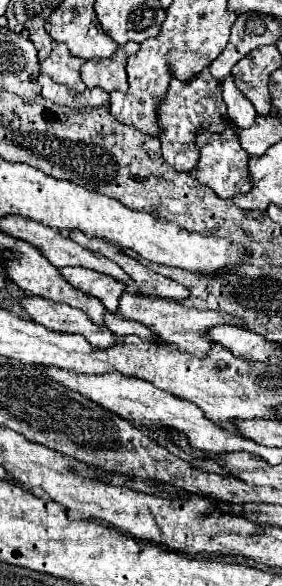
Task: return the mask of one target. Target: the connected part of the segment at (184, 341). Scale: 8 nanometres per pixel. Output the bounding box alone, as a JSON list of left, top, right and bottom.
[118,293,242,357]

